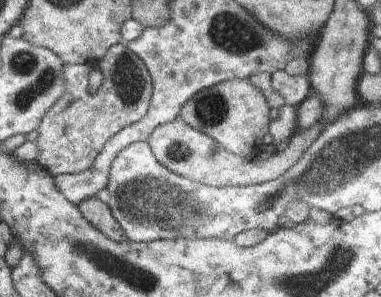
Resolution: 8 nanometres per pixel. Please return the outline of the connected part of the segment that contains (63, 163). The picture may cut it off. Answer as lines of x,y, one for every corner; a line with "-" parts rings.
126,44
111,46
98,67
103,74
102,84
96,90
90,90
89,65
64,65
67,91
46,111
37,128
38,166
53,177
91,169
106,142
124,127
138,122
148,110
153,93
152,77
144,62

